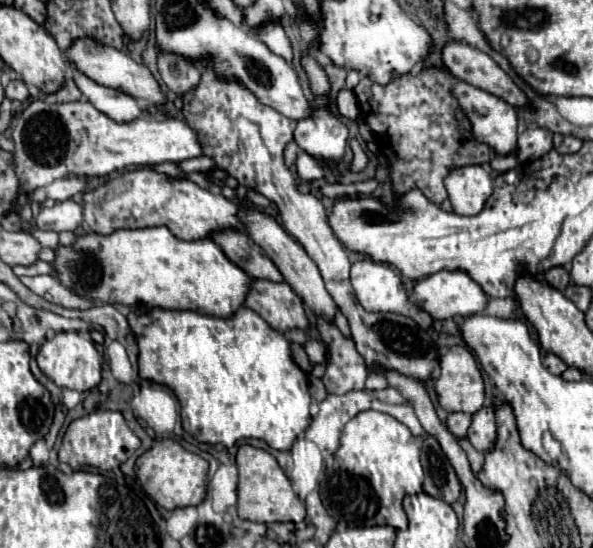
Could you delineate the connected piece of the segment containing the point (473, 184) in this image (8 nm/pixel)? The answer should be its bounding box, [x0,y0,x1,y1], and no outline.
[445,166,493,214]

